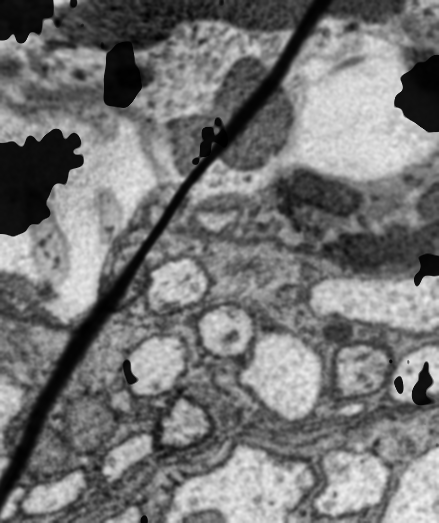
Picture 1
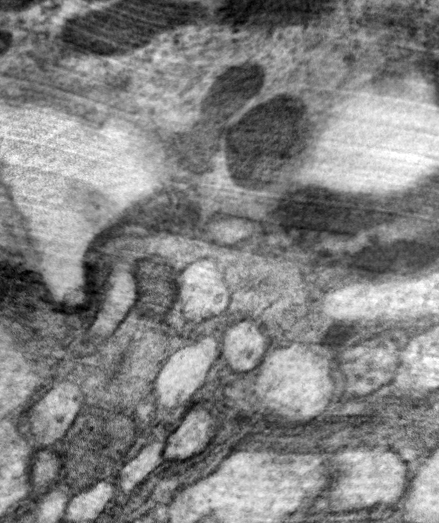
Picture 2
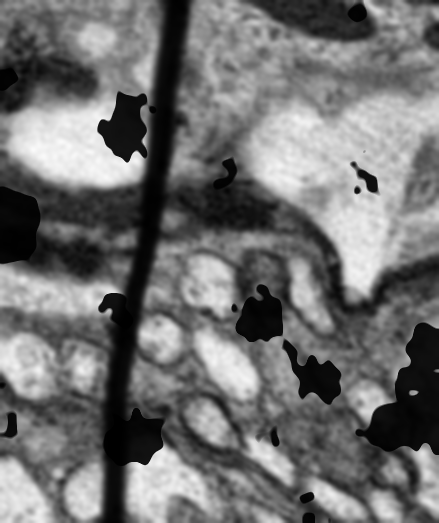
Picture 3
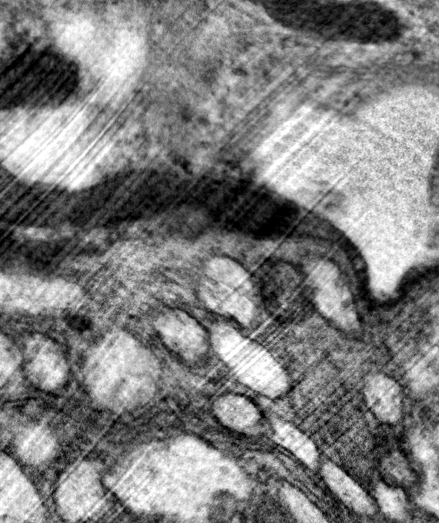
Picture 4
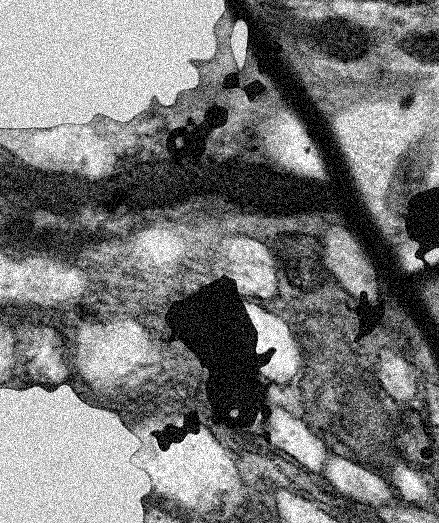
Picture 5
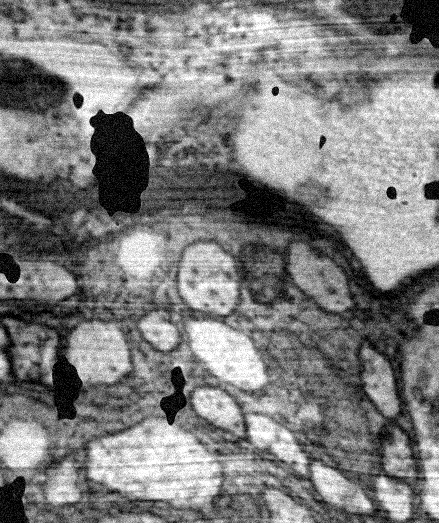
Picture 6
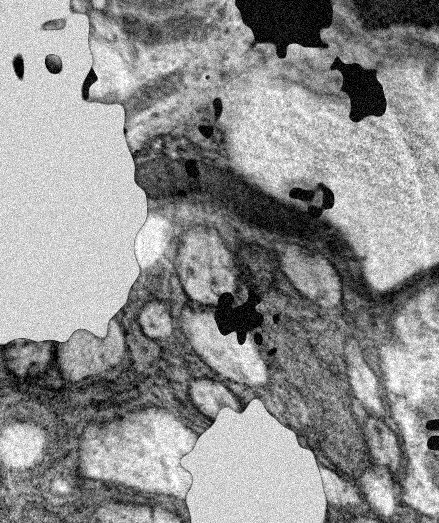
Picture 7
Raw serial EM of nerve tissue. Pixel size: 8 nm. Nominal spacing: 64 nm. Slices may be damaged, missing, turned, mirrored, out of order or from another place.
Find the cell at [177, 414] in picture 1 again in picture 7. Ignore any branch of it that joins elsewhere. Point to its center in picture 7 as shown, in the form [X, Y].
[214, 399]

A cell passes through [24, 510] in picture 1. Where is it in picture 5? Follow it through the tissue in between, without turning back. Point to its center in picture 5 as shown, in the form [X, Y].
[352, 481]

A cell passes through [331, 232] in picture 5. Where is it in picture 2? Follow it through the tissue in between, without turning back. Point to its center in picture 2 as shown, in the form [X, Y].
[122, 291]

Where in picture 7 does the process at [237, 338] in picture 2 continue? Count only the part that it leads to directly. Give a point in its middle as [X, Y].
[155, 321]

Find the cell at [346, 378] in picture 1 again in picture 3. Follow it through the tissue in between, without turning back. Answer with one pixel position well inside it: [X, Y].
[87, 370]

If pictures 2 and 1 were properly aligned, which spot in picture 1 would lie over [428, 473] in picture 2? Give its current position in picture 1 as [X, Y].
[414, 478]

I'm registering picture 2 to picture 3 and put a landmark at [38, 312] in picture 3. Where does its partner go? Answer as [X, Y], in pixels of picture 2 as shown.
[425, 306]

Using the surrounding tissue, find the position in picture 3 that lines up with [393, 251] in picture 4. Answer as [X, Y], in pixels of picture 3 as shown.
[368, 250]

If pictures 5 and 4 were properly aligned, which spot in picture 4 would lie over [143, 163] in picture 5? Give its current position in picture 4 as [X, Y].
[120, 173]

